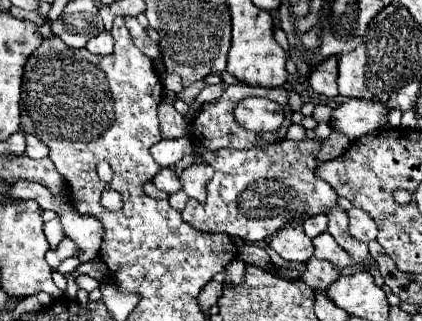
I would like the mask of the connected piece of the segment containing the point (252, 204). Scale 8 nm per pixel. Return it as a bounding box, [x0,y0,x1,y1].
[182,139,338,243]

